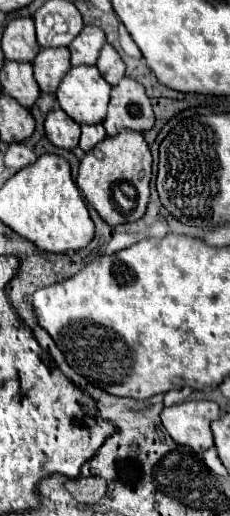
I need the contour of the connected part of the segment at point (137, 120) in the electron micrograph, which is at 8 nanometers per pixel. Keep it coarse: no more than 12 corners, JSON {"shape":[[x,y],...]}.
{"shape":[[122,77],[112,87],[102,125],[152,129],[152,105],[138,81]]}

